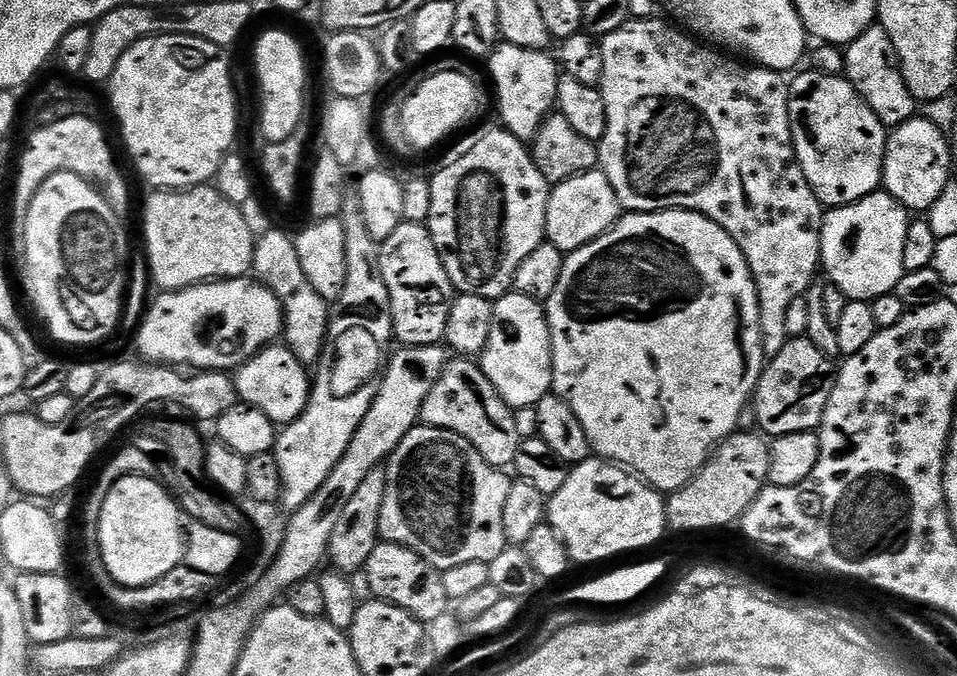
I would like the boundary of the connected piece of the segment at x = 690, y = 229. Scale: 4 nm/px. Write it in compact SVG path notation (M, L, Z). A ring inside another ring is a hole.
M672 208L668 212L629 212L621 215L609 232L604 232L594 242L567 253L554 294L546 302L548 325L552 335L552 387L578 414L582 430L592 444L593 453L637 475L645 484L651 484L661 494L680 491L713 455L714 446L737 431L736 423L753 399L756 383L764 373L766 357L760 325L760 303L756 284L752 281L750 266L738 250L738 242L710 218L697 212Z

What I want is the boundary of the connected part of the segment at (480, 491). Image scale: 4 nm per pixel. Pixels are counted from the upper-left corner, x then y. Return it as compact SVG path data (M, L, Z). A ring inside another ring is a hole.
M414 427L388 457L386 473L379 527L385 533L388 531L387 539L391 543L408 548L437 570L466 566L466 562L489 565L509 547L502 514L506 510L506 497L510 495L513 481L507 480L501 469L489 466L474 446L466 442L466 438L441 428Z

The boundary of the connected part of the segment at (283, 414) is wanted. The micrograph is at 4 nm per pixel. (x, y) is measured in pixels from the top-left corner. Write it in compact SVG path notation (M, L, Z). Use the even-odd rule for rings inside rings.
M269 346L241 365L234 376L236 395L249 408L257 408L277 426L293 424L308 407L310 376L287 347Z

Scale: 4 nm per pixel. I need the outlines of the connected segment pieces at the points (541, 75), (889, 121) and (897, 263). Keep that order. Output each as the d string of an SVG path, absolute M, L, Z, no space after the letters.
M507 42L501 43L487 61L492 71L492 80L496 83L496 104L500 107L500 120L507 131L512 132L519 140L531 142L540 133L540 127L548 119L550 113L556 108L556 91L561 73L555 59L548 57L547 51L535 52L529 48L519 48Z
M871 26L843 49L845 68L843 75L858 90L860 97L878 114L885 129L895 130L910 122L918 112L918 101L910 94L906 78L900 69L900 59L890 42L890 34L879 26Z
M886 190L871 192L853 204L825 211L824 225L820 231L820 263L828 271L831 283L849 300L876 302L879 296L895 293L898 282L904 277L902 249L906 247L906 230L910 223L909 209L899 204Z

